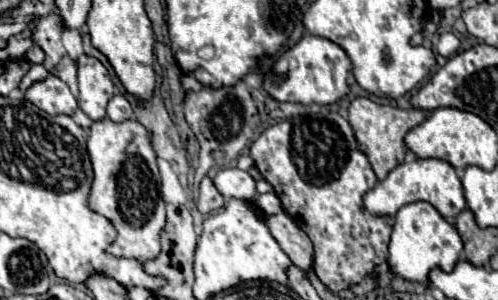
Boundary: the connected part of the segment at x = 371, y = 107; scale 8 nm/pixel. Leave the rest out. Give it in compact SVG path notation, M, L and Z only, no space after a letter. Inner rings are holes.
M370 98L352 100L352 104L348 108L348 122L352 124L358 150L362 150L368 156L378 180L384 180L388 176L388 172L398 166L398 156L406 156L404 136L410 128L422 124L426 120L426 116L428 116L428 112L424 112L424 110L414 110L414 108L400 110L394 106L382 106L382 104L372 102Z

